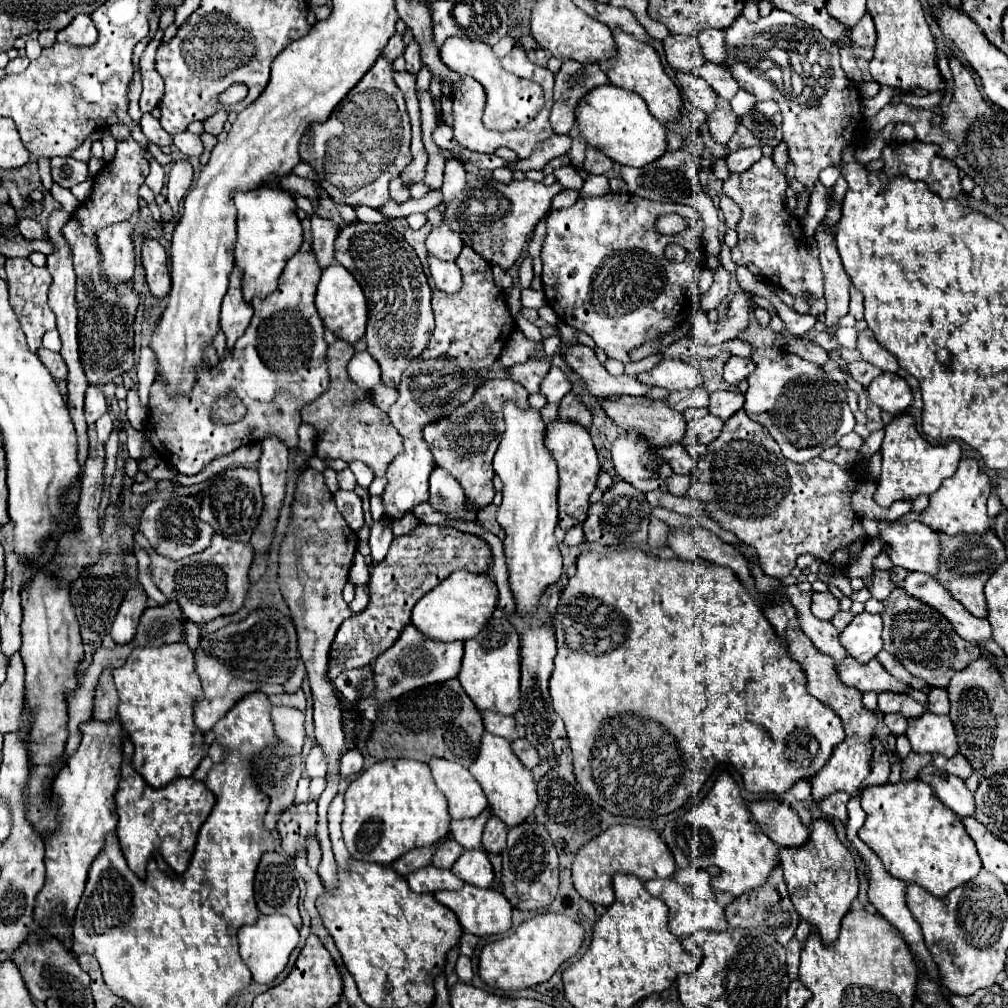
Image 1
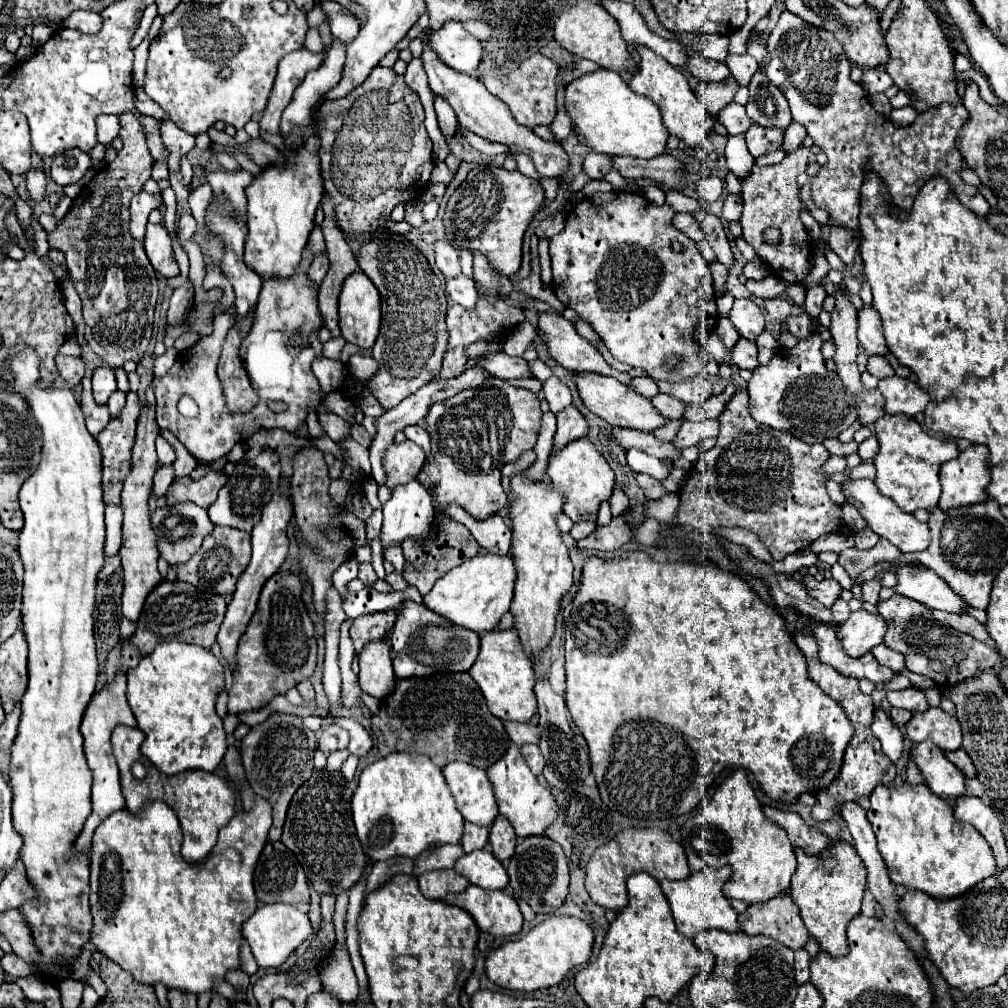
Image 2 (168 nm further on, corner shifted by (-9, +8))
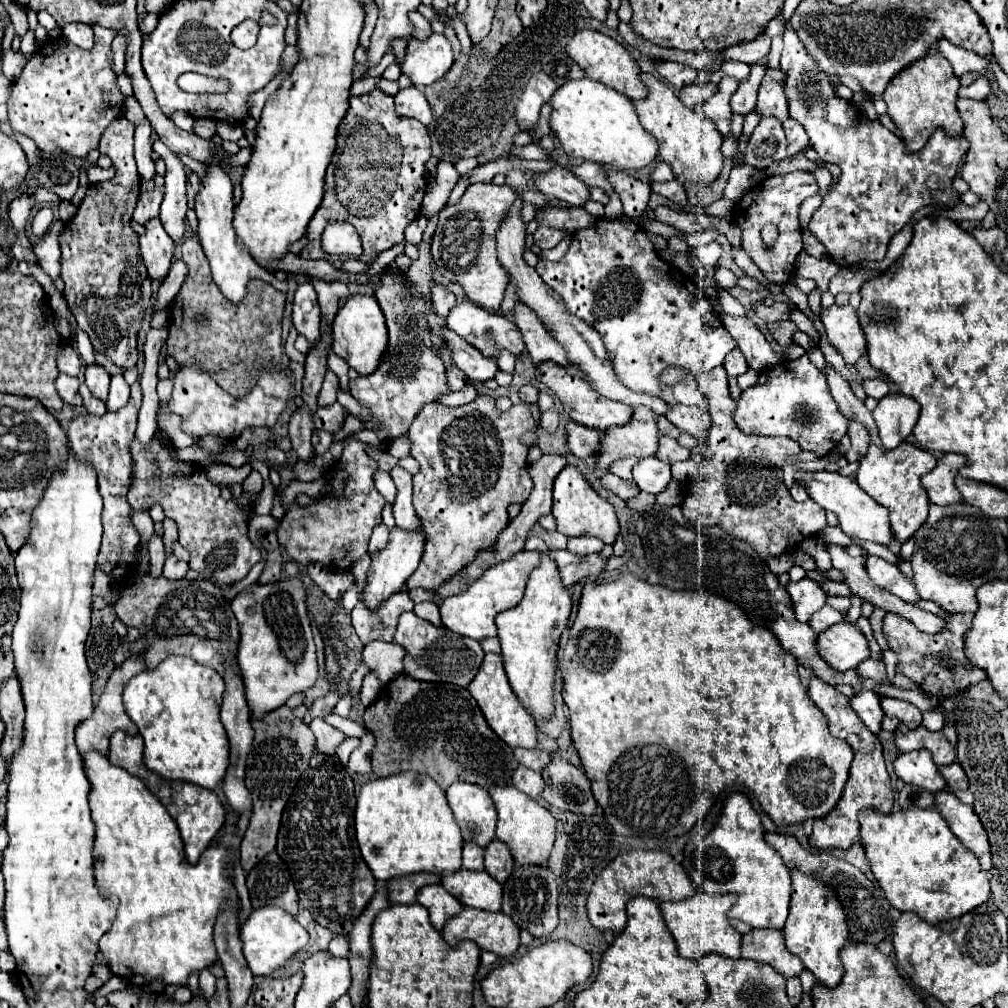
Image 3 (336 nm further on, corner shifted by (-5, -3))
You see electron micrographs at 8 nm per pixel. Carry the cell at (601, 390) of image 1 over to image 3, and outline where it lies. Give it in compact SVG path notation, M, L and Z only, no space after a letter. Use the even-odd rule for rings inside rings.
M521 302L515 304L513 318L515 318L513 322L517 324L517 328L523 334L525 348L535 364L545 362L545 360L551 360L559 366L569 364L563 346L551 338L551 334L545 330L541 320L537 316L533 316L533 312L525 304L521 304Z

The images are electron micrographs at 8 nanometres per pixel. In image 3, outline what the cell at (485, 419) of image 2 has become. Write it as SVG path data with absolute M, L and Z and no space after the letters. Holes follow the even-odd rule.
M479 394L471 404L449 408L439 402L429 402L409 428L411 456L419 462L421 470L413 476L413 506L423 522L425 550L419 568L405 582L407 590L425 588L437 590L439 584L451 580L465 564L473 562L481 550L493 550L497 536L507 528L509 504L523 504L533 490L533 480L527 472L527 452L529 448L519 442L519 438L535 428L535 420L529 406L519 404L511 410L501 412L495 408L495 398Z

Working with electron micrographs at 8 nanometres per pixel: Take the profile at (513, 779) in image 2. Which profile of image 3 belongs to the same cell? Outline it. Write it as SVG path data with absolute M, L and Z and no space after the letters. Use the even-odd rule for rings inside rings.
M511 784L503 788L491 788L489 794L499 814L497 838L509 846L515 864L537 864L537 866L547 864L549 852L555 842L555 818L551 816L551 812Z

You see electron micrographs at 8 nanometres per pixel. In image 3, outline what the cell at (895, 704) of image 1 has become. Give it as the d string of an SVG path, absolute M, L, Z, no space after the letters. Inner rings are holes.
M881 698L881 708L885 716L893 716L907 724L909 728L917 728L921 724L921 712L907 700L897 700L897 698Z

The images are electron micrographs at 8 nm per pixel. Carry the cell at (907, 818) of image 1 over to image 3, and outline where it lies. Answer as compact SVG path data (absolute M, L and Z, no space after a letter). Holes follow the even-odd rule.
M909 808L893 814L863 810L859 822L859 842L865 848L871 872L885 898L899 912L915 912L929 924L939 924L959 918L989 900L987 872L977 864L977 856L949 832L949 824L935 808Z

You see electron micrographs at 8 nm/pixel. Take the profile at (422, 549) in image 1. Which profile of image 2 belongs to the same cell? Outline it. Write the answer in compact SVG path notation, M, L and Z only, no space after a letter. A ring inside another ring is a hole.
M397 609L377 611L377 613L369 613L369 615L361 615L353 619L349 635L353 641L355 653L361 653L361 649L371 641L387 639L395 621L397 621Z

